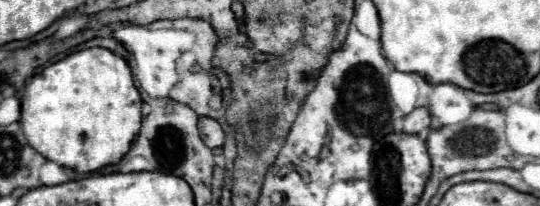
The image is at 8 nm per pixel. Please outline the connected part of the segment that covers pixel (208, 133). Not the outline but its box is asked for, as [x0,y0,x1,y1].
[198,117,224,149]

